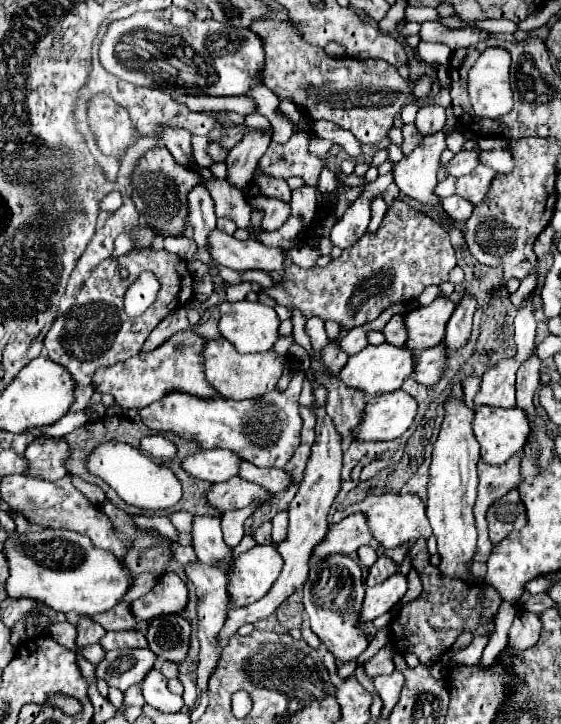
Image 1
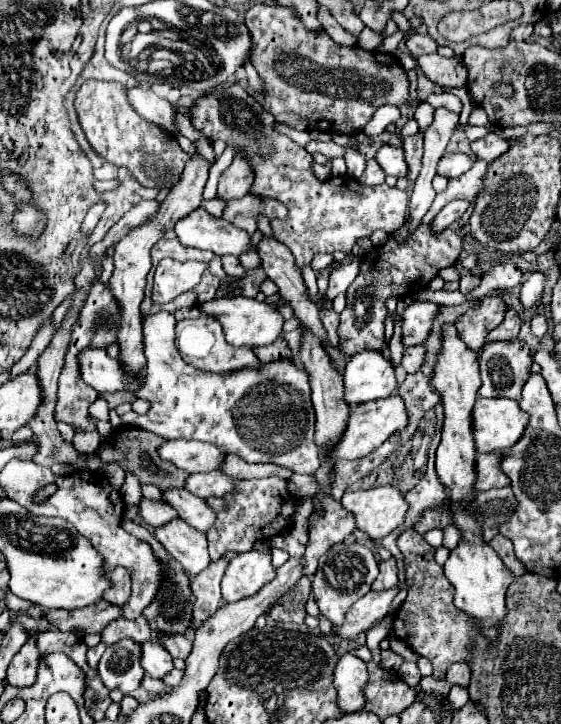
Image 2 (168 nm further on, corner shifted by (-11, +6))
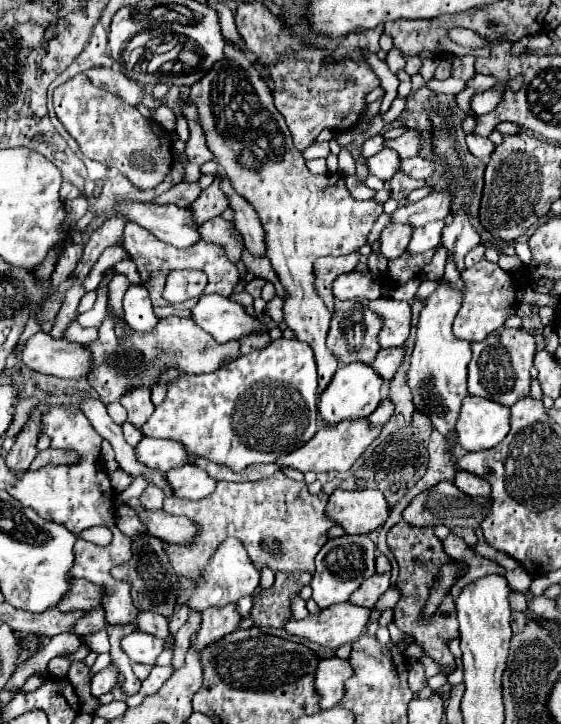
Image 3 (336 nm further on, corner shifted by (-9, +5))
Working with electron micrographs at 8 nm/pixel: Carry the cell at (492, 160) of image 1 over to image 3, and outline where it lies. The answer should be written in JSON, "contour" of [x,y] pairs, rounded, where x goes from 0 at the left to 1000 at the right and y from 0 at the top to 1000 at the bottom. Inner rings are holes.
{"contour":[[[832,186],[829,189],[829,195],[832,195],[832,203],[836,203],[836,209],[840,209],[840,214],[843,217],[850,217],[850,220],[857,220],[857,222],[868,222],[868,217],[879,211],[879,206],[882,206],[882,200],[875,198],[875,192],[872,189],[857,189],[857,186]]]}

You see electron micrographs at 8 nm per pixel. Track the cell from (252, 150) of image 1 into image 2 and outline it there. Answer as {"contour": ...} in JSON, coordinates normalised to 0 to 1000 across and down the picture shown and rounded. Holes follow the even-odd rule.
{"contour":[[[419,215],[412,229],[394,240],[390,246],[390,260],[387,260],[387,273],[408,279],[419,273],[433,273],[451,254],[451,238],[433,221],[433,215]]]}

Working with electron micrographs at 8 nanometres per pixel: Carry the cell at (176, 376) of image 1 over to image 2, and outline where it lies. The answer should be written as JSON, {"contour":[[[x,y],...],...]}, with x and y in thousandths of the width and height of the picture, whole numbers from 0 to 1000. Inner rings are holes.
{"contour":[[[155,478],[155,483],[141,486],[141,514],[148,528],[166,533],[176,544],[226,539],[241,541],[251,528],[219,517],[216,503],[187,489],[187,481]]]}

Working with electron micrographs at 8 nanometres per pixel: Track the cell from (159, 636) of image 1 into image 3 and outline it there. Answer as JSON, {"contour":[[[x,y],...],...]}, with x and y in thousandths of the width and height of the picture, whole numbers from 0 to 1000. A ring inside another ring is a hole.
{"contour":[[[273,739],[241,742],[237,744],[237,772],[230,778],[223,778],[223,783],[201,786],[201,797],[230,800],[234,825],[248,844],[273,844],[298,855],[308,852],[308,847],[316,841],[316,825],[319,825],[319,794],[308,789],[287,744],[280,744]]]}

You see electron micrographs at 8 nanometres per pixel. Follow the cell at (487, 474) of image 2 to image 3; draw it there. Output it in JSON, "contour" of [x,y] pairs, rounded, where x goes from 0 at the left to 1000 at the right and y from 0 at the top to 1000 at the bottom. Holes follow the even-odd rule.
{"contour":[[[815,651],[807,667],[822,678],[829,678],[832,684],[861,684],[861,686],[872,686],[872,681],[875,681],[875,670],[861,659],[854,659],[847,653],[836,653],[836,651]]]}

